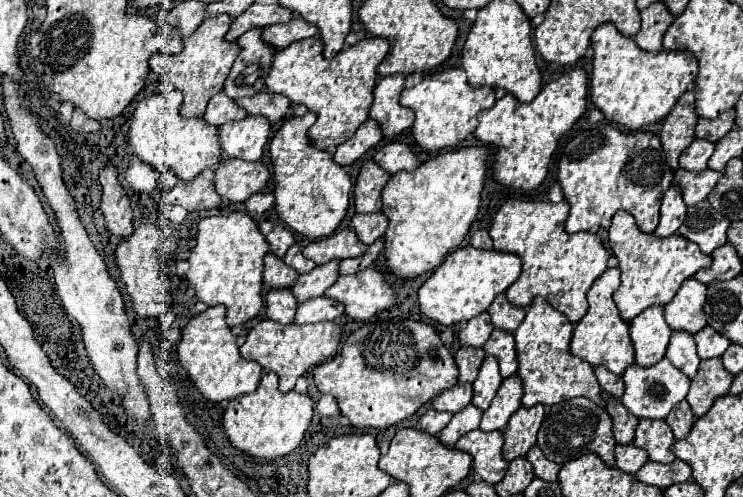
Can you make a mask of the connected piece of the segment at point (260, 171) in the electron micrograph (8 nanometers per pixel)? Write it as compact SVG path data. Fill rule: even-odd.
M230 159L230 163L218 163L214 185L222 199L242 203L250 195L262 191L270 177L272 175L262 161L246 163L244 159Z

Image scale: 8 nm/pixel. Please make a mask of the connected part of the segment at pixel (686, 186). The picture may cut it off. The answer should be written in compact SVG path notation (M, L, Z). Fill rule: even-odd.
M678 169L674 175L674 181L680 183L680 187L682 187L684 203L696 205L708 197L708 193L714 189L714 183L718 183L720 177L722 177L722 173L712 171L712 169L706 169L700 173Z

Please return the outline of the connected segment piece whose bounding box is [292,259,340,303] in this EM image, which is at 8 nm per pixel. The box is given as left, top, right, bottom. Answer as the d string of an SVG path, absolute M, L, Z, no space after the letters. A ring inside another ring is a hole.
M340 259L324 263L324 265L318 265L314 271L300 275L298 281L292 287L296 299L302 303L306 299L324 295L326 287L332 287L336 283L336 279L340 277L338 267L340 267Z

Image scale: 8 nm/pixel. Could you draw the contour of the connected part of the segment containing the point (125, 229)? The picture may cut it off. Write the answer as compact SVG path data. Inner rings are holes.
M108 163L100 171L102 185L102 211L106 219L106 227L116 237L126 237L132 233L132 203L128 193L120 183L120 169Z

